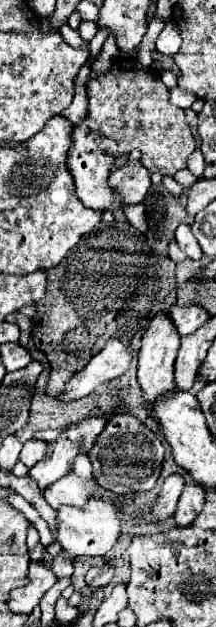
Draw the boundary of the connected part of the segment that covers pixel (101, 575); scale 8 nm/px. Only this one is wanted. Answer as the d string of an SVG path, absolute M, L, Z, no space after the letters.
M105 560L105 570L101 570L97 567L90 569L90 573L86 575L86 583L90 587L104 587L114 575L114 568L108 564L108 561Z

